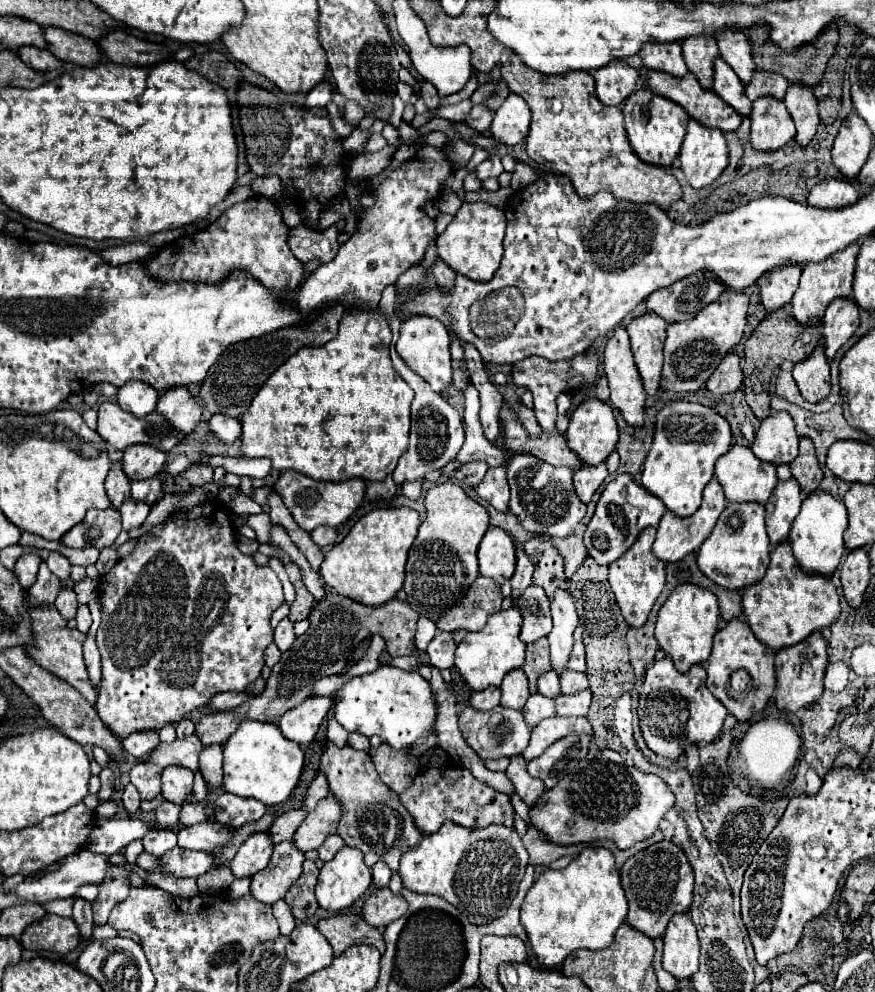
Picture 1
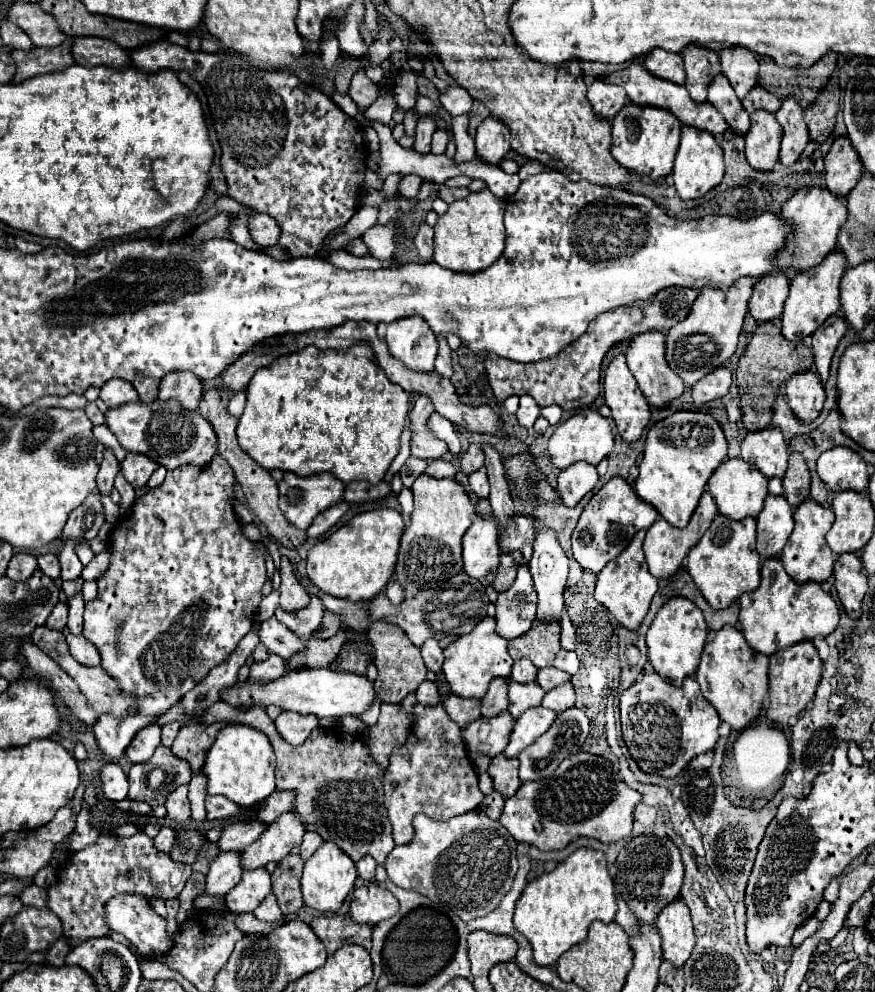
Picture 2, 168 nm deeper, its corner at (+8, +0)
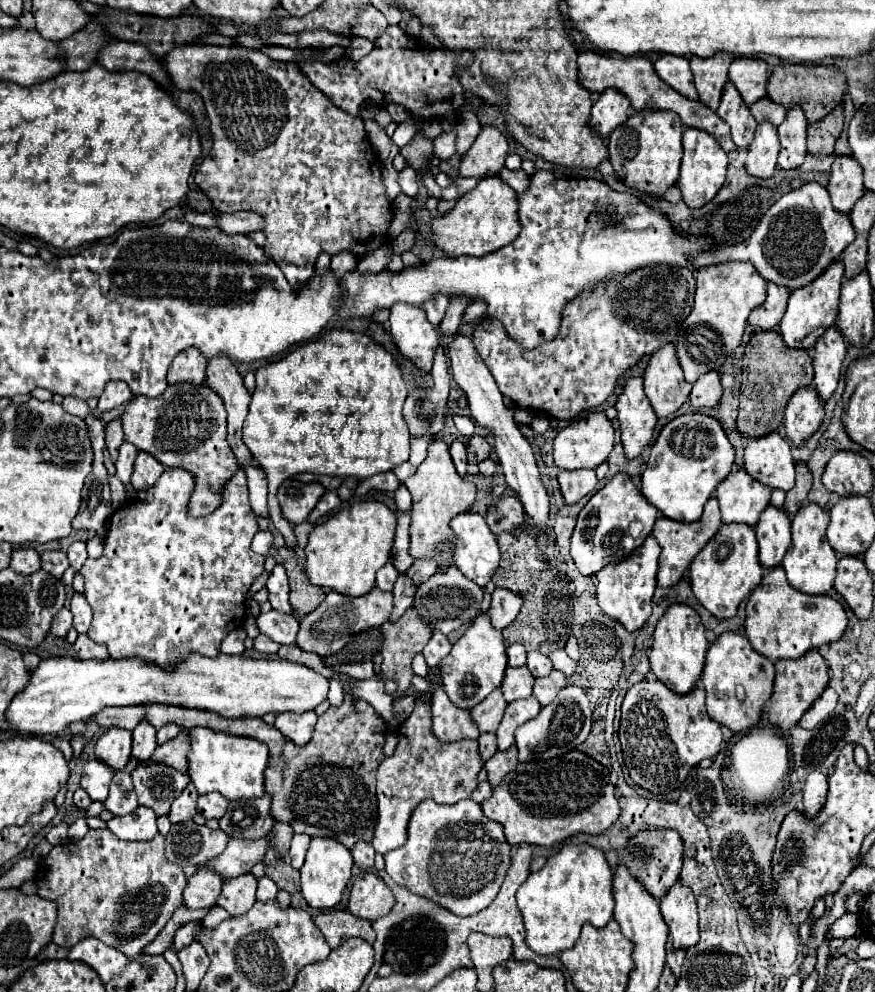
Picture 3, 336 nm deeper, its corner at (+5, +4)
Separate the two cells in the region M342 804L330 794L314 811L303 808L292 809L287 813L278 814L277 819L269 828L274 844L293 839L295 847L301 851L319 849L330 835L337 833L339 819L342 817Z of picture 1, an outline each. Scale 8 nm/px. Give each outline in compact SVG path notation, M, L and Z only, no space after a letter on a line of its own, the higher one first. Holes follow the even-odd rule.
M330 794L326 799L322 799L314 811L308 812L306 820L299 824L298 830L295 830L295 847L305 852L319 849L326 838L337 833L342 809L341 802L334 795Z
M303 806L287 811L287 813L278 814L277 819L269 828L273 843L277 844L293 839L295 830L298 830L299 824L302 824L307 816L308 810Z

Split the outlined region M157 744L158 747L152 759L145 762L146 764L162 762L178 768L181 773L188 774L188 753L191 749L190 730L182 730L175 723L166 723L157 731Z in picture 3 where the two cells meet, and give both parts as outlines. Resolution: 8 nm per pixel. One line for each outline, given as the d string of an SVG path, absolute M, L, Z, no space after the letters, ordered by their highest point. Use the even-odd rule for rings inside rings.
M166 723L163 727L160 727L157 731L157 744L163 745L170 739L176 738L176 735L181 731L181 727L175 725L175 723Z
M183 729L179 731L176 738L170 739L163 745L158 745L155 753L153 753L152 759L145 763L162 762L171 767L178 768L178 771L181 771L181 773L188 774L188 753L190 749L190 730Z

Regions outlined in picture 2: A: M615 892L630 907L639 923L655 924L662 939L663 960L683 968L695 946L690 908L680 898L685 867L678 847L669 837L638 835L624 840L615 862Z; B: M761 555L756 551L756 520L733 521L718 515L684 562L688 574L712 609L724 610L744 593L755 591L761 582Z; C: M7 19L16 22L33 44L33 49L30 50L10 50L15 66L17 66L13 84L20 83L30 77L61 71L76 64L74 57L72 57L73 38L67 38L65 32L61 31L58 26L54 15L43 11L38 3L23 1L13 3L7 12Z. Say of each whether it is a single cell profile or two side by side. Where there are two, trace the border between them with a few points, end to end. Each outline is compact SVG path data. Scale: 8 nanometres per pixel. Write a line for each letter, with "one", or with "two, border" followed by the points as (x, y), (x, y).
A: two, border (679, 896), (669, 902), (657, 914), (654, 919), (655, 923)
B: one
C: two, border (67, 38), (57, 46), (33, 46)

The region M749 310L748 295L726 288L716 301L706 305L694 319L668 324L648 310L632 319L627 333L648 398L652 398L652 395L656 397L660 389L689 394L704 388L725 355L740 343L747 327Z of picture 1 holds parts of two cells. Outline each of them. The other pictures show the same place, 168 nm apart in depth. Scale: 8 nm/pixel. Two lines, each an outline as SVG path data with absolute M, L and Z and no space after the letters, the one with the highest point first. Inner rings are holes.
M726 288L716 301L706 305L694 319L668 324L659 390L689 394L704 388L725 355L740 343L747 327L749 310L748 295Z
M648 310L627 327L636 367L648 398L656 397L663 366L663 347L668 323Z

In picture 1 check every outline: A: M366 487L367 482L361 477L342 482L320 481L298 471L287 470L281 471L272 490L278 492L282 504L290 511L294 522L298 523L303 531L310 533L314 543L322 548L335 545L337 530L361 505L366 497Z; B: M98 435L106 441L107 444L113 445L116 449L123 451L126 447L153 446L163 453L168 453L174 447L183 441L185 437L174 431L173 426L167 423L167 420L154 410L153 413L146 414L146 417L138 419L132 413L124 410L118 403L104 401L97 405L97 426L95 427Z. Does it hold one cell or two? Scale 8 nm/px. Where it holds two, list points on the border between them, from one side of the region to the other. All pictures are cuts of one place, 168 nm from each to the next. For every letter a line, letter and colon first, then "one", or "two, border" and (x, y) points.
A: two, border (337, 529), (321, 524), (309, 532)
B: one

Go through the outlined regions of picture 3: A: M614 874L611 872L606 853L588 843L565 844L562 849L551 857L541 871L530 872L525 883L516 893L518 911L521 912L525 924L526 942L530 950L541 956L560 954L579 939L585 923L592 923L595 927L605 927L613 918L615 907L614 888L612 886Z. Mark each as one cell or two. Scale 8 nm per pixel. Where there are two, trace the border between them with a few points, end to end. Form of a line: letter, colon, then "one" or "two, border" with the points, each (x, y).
A: one

